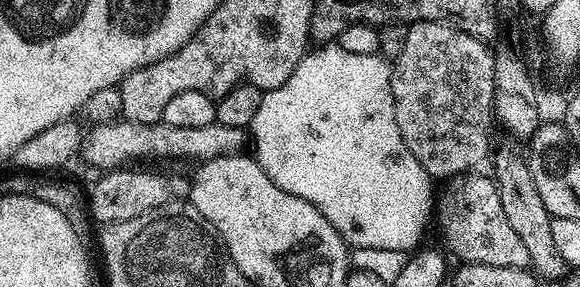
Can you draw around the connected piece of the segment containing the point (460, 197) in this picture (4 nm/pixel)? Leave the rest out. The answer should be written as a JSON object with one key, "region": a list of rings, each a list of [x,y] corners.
{"region":[[[466,172],[454,174],[453,177],[444,179],[435,194],[435,226],[441,229],[441,238],[449,245],[448,253],[461,258],[462,263],[474,262],[475,264],[491,264],[495,268],[526,269],[529,266],[527,248],[523,248],[523,240],[515,236],[511,223],[501,207],[501,197],[497,191],[496,181],[488,173]]]}

